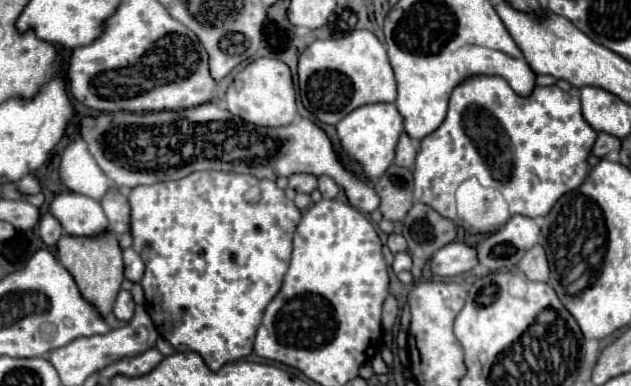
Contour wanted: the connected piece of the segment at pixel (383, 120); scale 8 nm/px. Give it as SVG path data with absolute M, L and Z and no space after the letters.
M375 103L357 107L337 123L337 135L341 139L343 149L351 159L363 165L365 177L369 179L377 179L393 163L395 147L401 133L403 133L403 117L393 103Z

